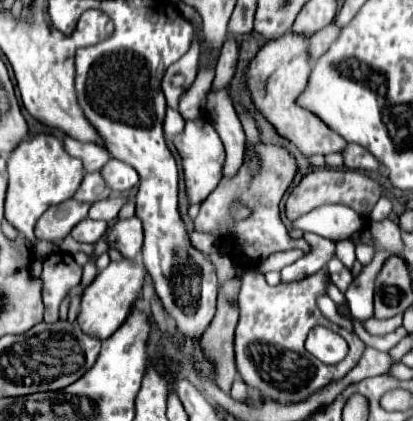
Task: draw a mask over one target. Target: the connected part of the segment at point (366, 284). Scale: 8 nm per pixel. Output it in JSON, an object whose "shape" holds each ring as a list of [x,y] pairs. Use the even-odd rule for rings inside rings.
{"shape":[[[377,252],[371,264],[363,266],[361,274],[353,280],[349,290],[345,292],[345,298],[349,302],[349,310],[354,318],[366,320],[374,313],[375,276],[381,268],[381,262],[391,256],[389,252]]]}

